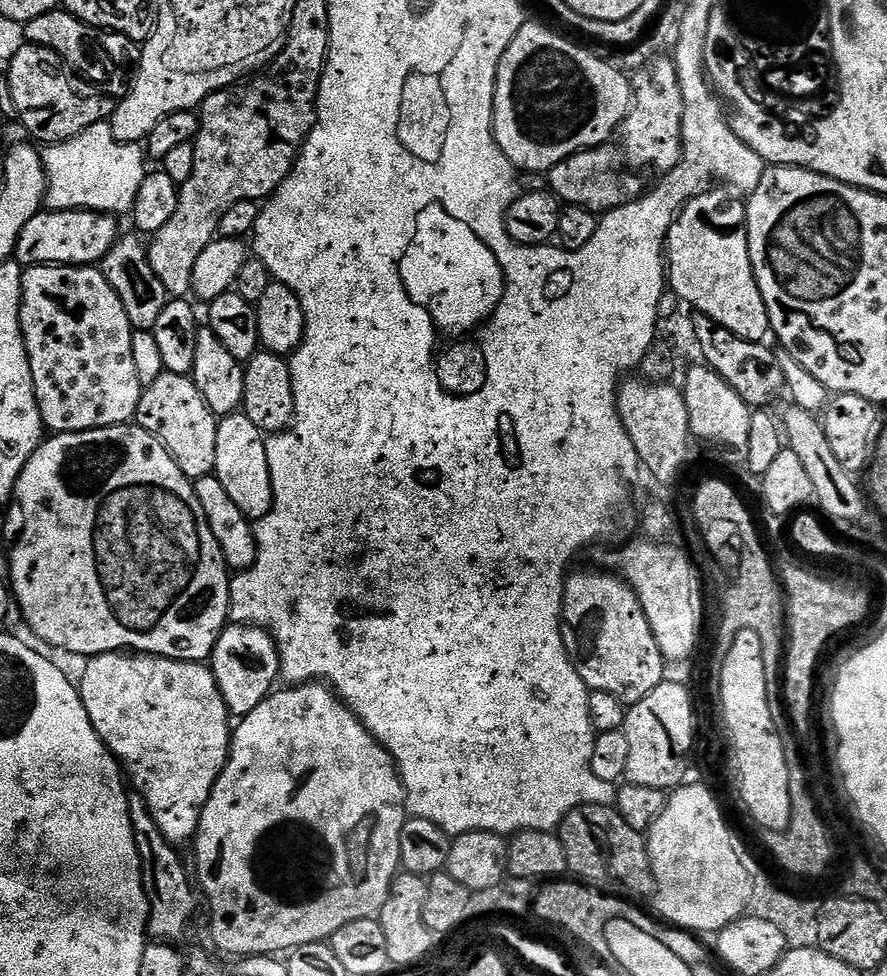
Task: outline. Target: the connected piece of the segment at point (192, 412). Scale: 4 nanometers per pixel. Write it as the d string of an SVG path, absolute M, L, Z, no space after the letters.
M163 372L156 381L141 391L134 420L175 458L187 480L195 482L198 478L215 473L214 450L218 446L218 417L212 413L210 406L206 406L206 398L202 398L198 386L194 386L191 375Z

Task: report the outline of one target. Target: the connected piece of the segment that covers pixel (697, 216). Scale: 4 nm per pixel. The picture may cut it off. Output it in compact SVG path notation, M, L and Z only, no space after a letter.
M713 186L685 204L683 210L673 219L672 229L668 231L666 264L667 283L687 307L689 304L692 310L706 314L706 318L714 318L718 326L726 326L726 330L730 330L730 334L738 334L738 338L761 342L769 339L766 302L762 302L762 290L758 290L758 282L754 278L750 262L746 204L739 195L733 194L727 187Z

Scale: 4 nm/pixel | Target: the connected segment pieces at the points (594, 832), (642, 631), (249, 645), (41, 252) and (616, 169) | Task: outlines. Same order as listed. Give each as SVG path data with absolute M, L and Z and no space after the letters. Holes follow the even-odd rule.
M584 804L570 810L560 823L558 835L562 850L566 850L568 872L576 875L573 877L587 887L605 892L607 896L631 898L636 902L655 893L656 879L652 873L645 833L628 825L615 807Z
M599 571L580 572L565 579L564 645L574 670L578 670L589 690L606 690L624 705L631 706L642 702L650 690L664 683L666 661L662 650L658 650L654 630L650 630L650 622L646 622L646 614L632 587L619 575Z
M247 622L239 623L225 627L216 639L210 657L210 667L229 713L233 717L243 718L250 714L250 710L257 708L266 697L272 695L277 687L276 680L279 681L281 675L280 655L272 641L272 635L263 628Z
M41 210L26 226L16 243L15 263L21 266L96 266L121 235L117 217L106 212ZM52 211L52 212L48 212Z
M612 146L588 148L584 152L576 152L570 158L558 162L558 166L554 166L546 174L552 195L564 204L589 208L597 214L609 212L628 203L637 195L636 180L620 169L622 156L617 149L616 152Z

